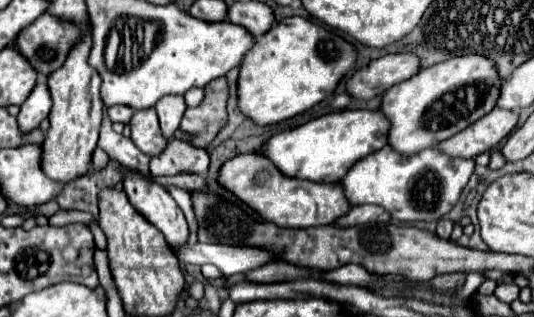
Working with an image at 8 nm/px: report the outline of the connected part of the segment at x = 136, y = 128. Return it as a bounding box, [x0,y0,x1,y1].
[130,108,168,156]

